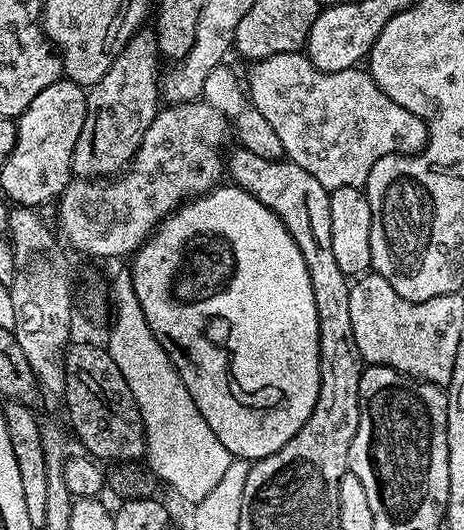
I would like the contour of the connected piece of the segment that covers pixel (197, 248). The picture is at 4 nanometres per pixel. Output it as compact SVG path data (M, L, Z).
M221 185L207 195L199 195L197 199L180 204L160 222L148 240L131 256L130 262L132 292L136 294L138 305L142 305L142 313L146 313L146 325L150 325L154 337L158 337L158 345L166 349L174 369L182 377L182 385L190 389L190 397L194 397L198 413L202 413L202 417L206 417L206 425L214 429L214 437L218 437L218 441L222 441L222 445L226 445L229 453L237 459L255 461L270 457L270 453L278 453L278 449L282 449L282 445L286 445L286 441L290 441L290 437L306 425L318 401L320 388L320 334L318 305L314 305L314 285L310 285L310 273L306 269L306 261L302 261L302 249L298 249L286 225L282 225L279 217L262 201L241 187Z

